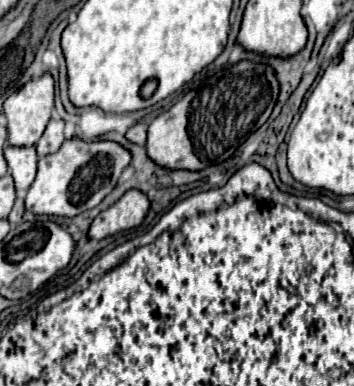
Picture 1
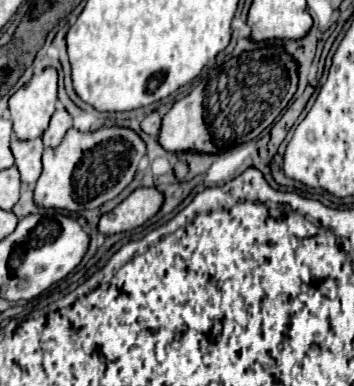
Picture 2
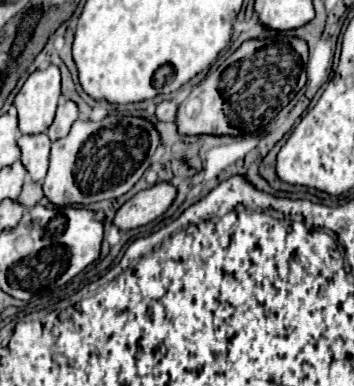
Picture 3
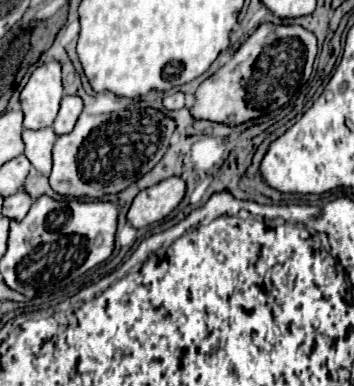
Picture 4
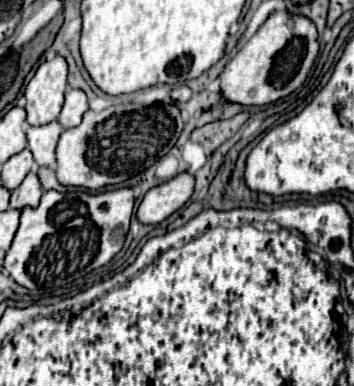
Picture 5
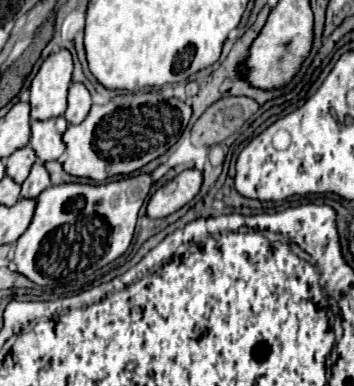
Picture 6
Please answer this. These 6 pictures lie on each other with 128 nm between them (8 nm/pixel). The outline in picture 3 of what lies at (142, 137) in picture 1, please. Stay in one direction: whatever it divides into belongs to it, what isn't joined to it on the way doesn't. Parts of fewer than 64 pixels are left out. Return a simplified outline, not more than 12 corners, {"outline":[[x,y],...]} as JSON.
{"outline":[[164,100],[156,108],[158,120],[174,120],[174,100]]}

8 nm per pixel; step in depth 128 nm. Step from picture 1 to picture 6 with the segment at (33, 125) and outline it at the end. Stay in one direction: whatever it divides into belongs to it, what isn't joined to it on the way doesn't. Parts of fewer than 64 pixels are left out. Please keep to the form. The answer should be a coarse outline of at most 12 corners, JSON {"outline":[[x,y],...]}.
{"outline":[[50,54],[30,84],[34,120],[66,112],[72,54]]}

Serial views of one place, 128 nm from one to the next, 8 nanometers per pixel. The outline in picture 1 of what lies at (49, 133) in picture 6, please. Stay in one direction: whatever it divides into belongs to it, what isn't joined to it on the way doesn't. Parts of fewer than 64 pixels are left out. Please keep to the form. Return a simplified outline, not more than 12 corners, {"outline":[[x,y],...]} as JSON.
{"outline":[[6,146],[18,196],[36,178],[36,146]]}

